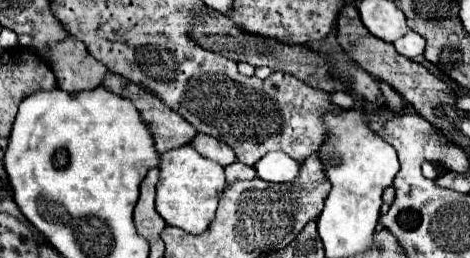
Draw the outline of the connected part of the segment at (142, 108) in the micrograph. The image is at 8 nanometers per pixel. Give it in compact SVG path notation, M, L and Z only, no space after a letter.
M108 71L108 73L104 75L102 87L108 89L108 91L112 91L112 93L116 93L116 95L120 95L120 97L124 97L124 99L128 99L128 101L132 101L132 105L140 111L142 121L150 127L150 133L152 133L152 137L154 137L154 147L156 147L156 153L158 153L158 155L162 155L162 153L166 153L166 151L170 151L170 149L176 149L176 147L186 145L186 143L196 135L196 129L194 129L188 121L184 121L178 113L174 113L172 109L168 109L158 97L154 97L152 93L140 89L138 85L130 83L128 79L124 79L124 77L120 77L120 75Z

